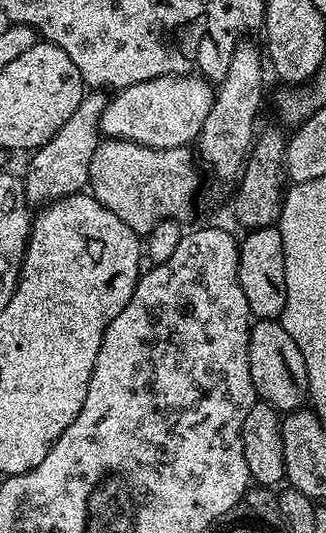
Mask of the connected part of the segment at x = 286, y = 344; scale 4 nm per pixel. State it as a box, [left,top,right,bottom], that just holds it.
[248,319,310,414]

